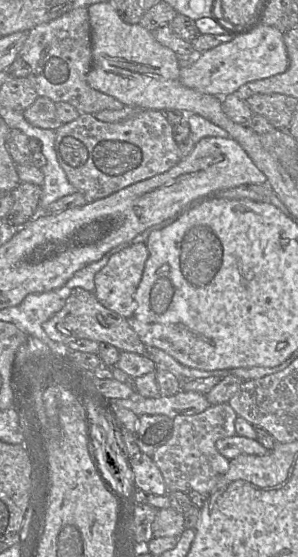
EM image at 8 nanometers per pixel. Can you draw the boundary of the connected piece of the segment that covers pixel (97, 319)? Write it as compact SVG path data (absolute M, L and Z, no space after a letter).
M80 287L71 291L64 307L44 322L42 327L50 339L61 344L68 345L79 339L88 339L97 341L98 343L109 343L120 350L120 352L126 351L145 356L155 363L157 370L168 371L175 375L181 382L211 377L213 375L213 371L196 370L186 367L164 351L146 345L132 328L129 319L104 307L94 293Z

